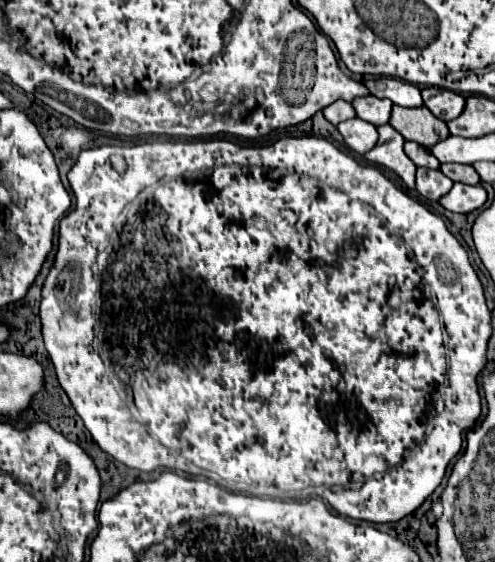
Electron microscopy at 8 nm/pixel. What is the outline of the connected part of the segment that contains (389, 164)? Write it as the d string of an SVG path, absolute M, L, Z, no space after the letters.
M384 124L378 128L378 142L372 150L368 150L364 154L366 160L374 162L374 164L380 164L380 166L386 166L390 170L394 170L404 182L408 188L414 188L414 172L416 172L416 166L414 162L402 152L402 144L404 144L404 138L390 126L390 124Z

